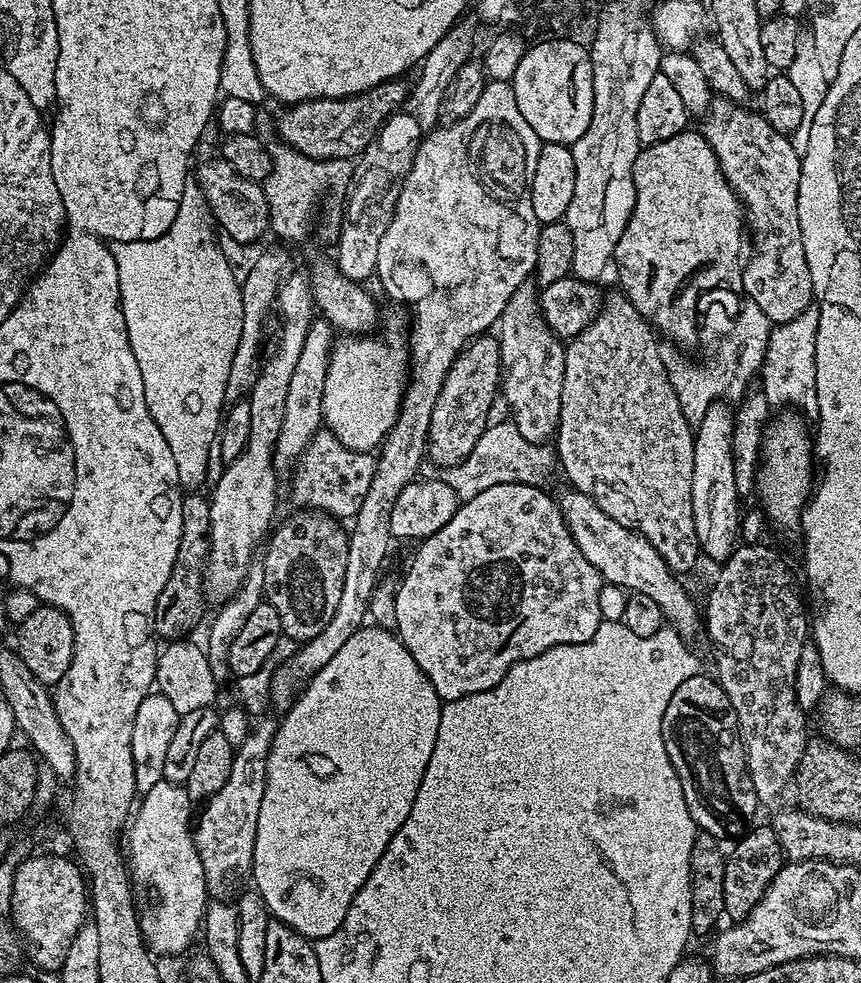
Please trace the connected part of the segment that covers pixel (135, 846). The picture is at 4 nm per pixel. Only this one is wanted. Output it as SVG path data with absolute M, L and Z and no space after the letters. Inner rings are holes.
M162 779L149 792L143 793L130 824L131 867L138 880L140 878L156 891L156 906L142 916L144 939L156 954L165 952L168 956L176 956L186 951L196 932L198 936L201 931L210 903L210 885L193 836L192 807L194 801L188 796L185 785Z

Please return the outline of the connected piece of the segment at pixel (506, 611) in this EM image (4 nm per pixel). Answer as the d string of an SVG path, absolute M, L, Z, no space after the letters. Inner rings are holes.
M495 484L490 486L490 490L482 490L482 494L474 494L474 498L463 501L446 526L442 526L437 533L419 541L417 548L420 549L417 550L416 557L413 558L412 565L409 566L408 573L404 576L404 581L396 588L395 631L398 633L400 641L406 646L406 650L410 650L414 662L418 662L418 666L426 674L426 678L430 678L441 701L466 698L470 694L490 690L494 686L498 686L498 682L502 682L504 675L518 662L522 662L526 658L534 658L554 646L586 642L595 634L602 622L602 615L600 616L602 577L600 572L583 557L582 550L575 544L571 530L564 521L559 503L553 498L551 500L543 492L544 490L543 487L534 484Z

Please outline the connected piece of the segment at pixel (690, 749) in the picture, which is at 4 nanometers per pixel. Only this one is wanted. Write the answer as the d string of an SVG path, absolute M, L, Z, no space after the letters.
M697 674L686 678L686 682L682 682L682 686L678 686L678 690L674 690L674 698L670 698L670 706L666 706L666 714L662 718L662 738L666 742L666 754L670 754L670 762L682 782L682 794L686 794L686 806L694 818L697 829L702 832L709 832L711 836L717 838L725 838L724 836L739 838L743 836L750 827L750 821L748 821L748 819L756 812L758 797L752 785L750 774L748 773L748 761L744 758L744 742L740 739L740 723L736 720L734 706L730 702L728 695L722 690L719 679L713 678L711 675L709 675L710 677L704 675L705 674Z

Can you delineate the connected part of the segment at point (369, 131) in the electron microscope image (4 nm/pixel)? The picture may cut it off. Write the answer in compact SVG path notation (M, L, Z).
M404 78L387 80L362 94L346 98L304 100L300 104L287 105L280 121L275 121L275 135L294 151L300 151L312 159L356 158L359 152L373 147L378 130L392 115L401 111L410 93L410 84L406 81Z

